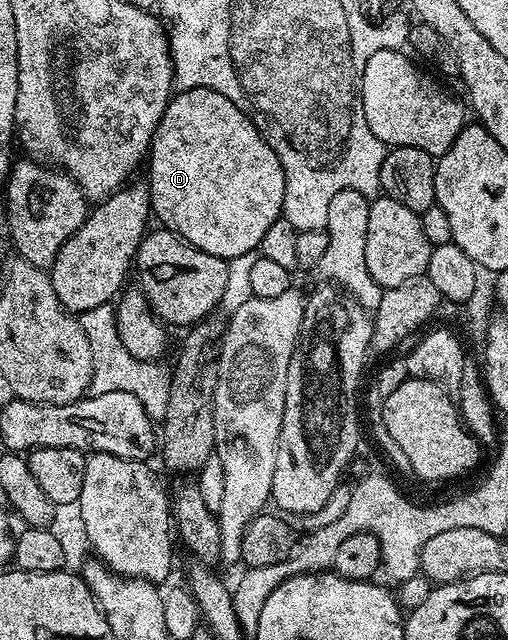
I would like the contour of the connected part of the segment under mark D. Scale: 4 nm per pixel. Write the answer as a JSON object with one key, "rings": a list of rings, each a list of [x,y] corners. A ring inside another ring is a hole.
{"rings":[[[200,86],[199,88],[191,88],[190,90],[174,93],[153,133],[151,149],[147,155],[148,166],[149,204],[156,221],[158,218],[161,221],[158,223],[164,229],[173,231],[174,234],[179,235],[183,240],[187,240],[195,248],[199,248],[211,256],[234,260],[233,258],[241,258],[244,254],[250,253],[249,255],[252,255],[260,247],[267,228],[271,228],[271,224],[275,224],[275,220],[282,217],[281,209],[283,208],[283,196],[285,195],[285,177],[283,176],[283,168],[279,164],[279,156],[275,156],[275,152],[269,147],[267,140],[263,140],[263,136],[255,128],[252,120],[242,110],[235,108],[235,104],[231,104],[231,100],[227,100],[227,96],[223,96],[211,88]]]}

